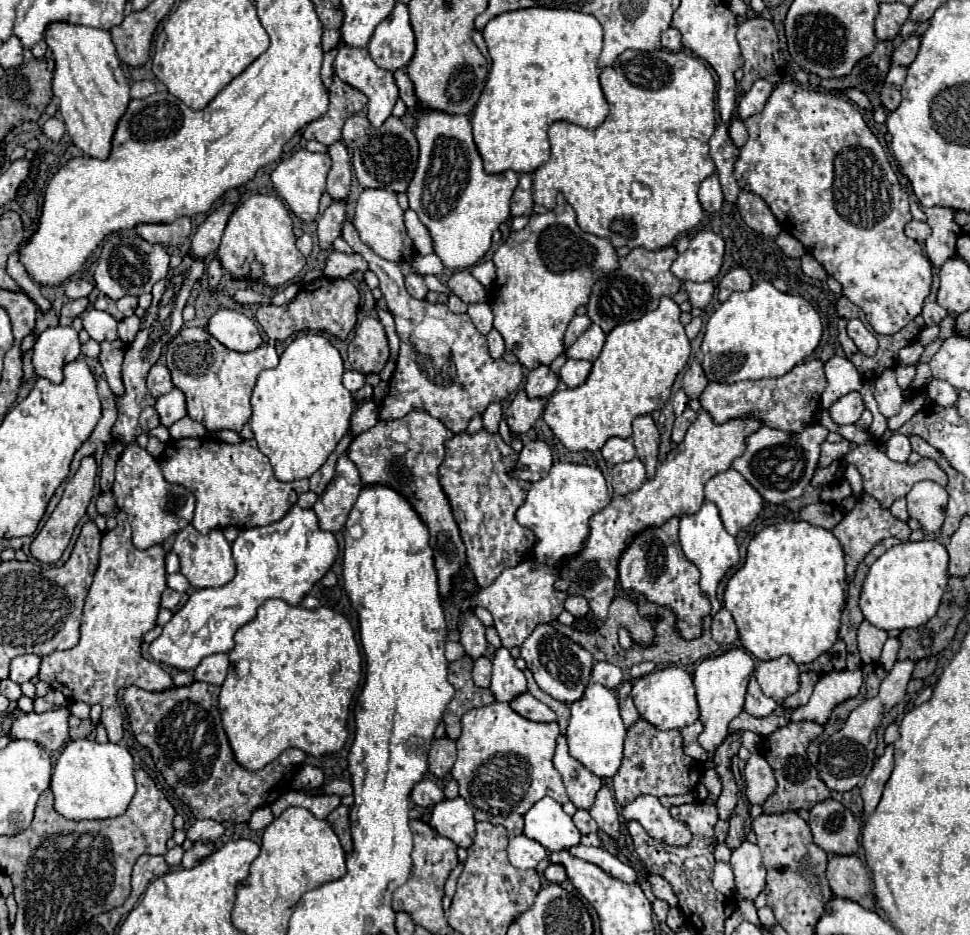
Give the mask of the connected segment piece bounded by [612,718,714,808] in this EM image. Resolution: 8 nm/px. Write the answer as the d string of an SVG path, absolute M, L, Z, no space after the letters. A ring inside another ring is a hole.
M638 718L626 730L626 744L624 744L624 762L618 770L614 780L614 798L624 808L624 804L632 802L640 794L652 796L676 796L692 792L706 768L714 768L714 758L706 762L698 762L684 754L682 750L682 736L680 730L658 730L644 718Z

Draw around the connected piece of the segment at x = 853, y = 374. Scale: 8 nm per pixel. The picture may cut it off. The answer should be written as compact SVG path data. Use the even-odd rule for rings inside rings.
M834 356L824 364L824 370L828 378L828 388L820 398L822 408L830 408L838 398L862 388L862 376L848 358Z

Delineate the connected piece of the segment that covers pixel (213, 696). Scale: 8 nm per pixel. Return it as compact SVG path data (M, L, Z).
M192 682L182 688L174 686L164 692L128 686L122 702L126 704L134 738L150 750L166 784L192 810L194 818L244 824L256 808L272 804L292 788L294 774L300 770L306 754L298 748L288 748L260 772L244 770L234 760L228 744L218 712L218 692L220 686L206 682Z

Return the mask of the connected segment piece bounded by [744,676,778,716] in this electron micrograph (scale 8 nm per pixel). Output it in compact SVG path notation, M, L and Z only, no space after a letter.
M752 676L752 678L750 678L750 684L748 684L748 694L746 694L744 710L746 710L748 714L752 714L752 716L768 716L768 714L772 714L776 708L778 708L778 704L776 704L772 698L768 698L768 696L762 694L756 678Z

